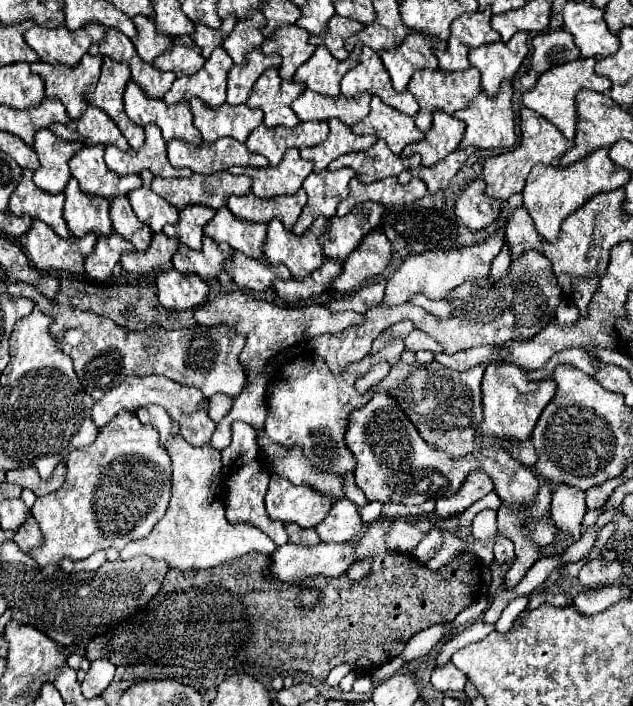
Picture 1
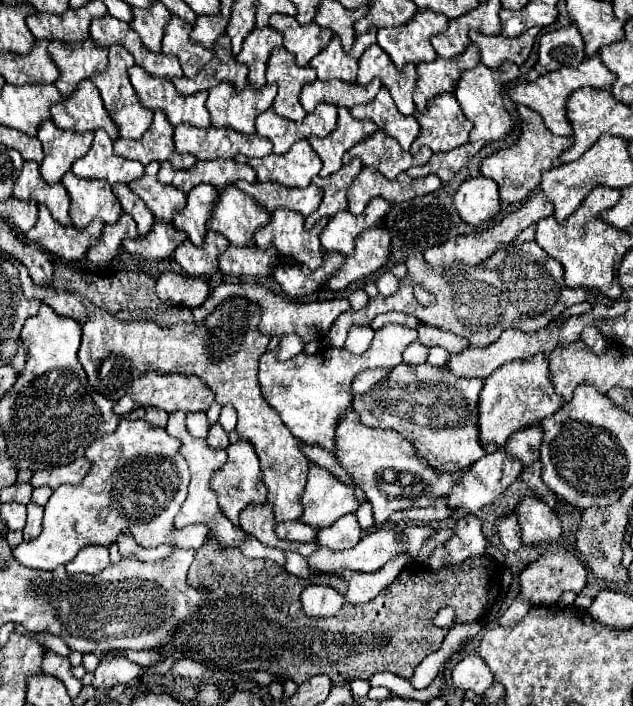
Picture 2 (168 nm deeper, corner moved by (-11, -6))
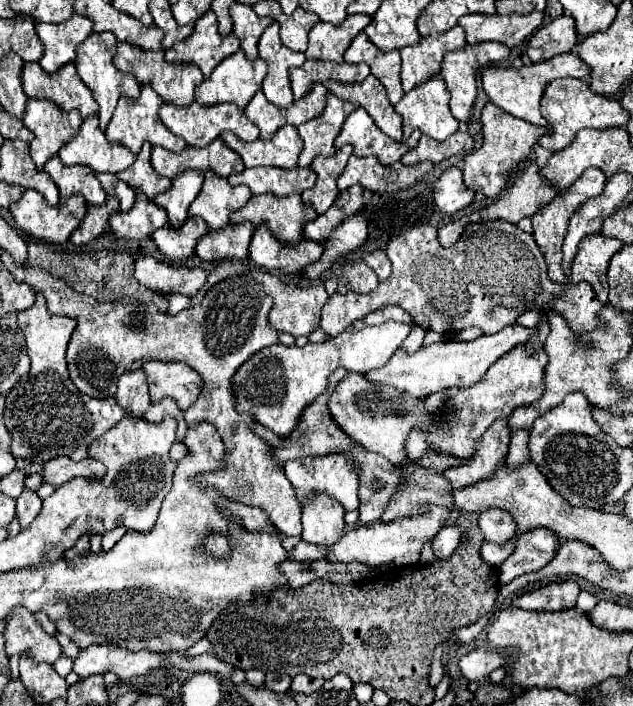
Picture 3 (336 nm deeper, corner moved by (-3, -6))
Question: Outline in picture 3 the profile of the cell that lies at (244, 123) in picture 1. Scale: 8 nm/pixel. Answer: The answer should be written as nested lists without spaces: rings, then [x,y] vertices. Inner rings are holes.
[[[239,49],[233,57],[223,59],[209,79],[205,79],[197,89],[197,101],[203,105],[215,103],[237,103],[241,109],[251,101],[251,97],[261,89],[263,77],[267,75],[267,65],[263,59],[247,61],[245,53]]]

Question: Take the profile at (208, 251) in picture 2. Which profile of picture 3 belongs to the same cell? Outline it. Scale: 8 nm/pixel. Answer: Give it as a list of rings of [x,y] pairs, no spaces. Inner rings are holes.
[[[189,217],[183,227],[171,229],[169,225],[163,229],[157,229],[153,233],[153,241],[157,247],[173,261],[177,259],[187,259],[195,251],[195,243],[199,237],[207,233],[207,225],[201,217]]]

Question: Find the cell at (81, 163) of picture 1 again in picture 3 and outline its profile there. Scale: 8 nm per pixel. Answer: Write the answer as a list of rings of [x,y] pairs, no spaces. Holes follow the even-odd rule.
[[[97,115],[83,119],[75,141],[63,145],[59,157],[65,165],[89,165],[99,173],[119,173],[135,161],[135,155],[129,149],[107,141],[105,133],[99,129]]]

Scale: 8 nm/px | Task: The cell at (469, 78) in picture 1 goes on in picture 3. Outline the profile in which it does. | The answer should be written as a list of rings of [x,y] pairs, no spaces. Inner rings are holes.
[[[455,25],[447,33],[433,33],[421,37],[417,45],[407,45],[401,49],[401,83],[403,91],[427,81],[441,69],[443,55],[447,51],[457,51],[465,45],[465,33],[461,25]]]

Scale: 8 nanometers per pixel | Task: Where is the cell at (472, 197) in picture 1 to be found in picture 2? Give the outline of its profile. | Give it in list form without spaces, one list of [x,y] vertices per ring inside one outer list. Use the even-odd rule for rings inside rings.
[[[487,177],[467,179],[455,193],[455,209],[461,219],[473,227],[493,221],[501,213],[495,181]]]

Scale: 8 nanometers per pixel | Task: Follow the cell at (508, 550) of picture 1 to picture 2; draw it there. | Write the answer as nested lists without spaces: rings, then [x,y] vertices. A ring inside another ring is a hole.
[[[515,513],[499,519],[495,525],[497,525],[497,531],[499,531],[499,537],[501,537],[503,547],[505,547],[507,551],[511,551],[511,553],[519,551],[521,545],[523,545],[523,541],[521,541],[521,529],[519,529],[519,525],[517,525]]]

